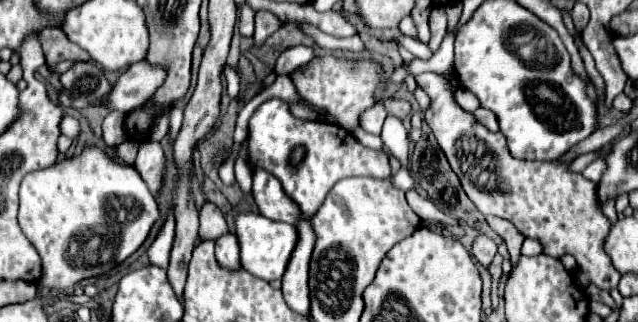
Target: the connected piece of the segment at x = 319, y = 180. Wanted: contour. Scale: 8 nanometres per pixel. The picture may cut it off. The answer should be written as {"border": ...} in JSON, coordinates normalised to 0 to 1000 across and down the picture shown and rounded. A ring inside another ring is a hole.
{"border":[[[420,307],[414,314],[392,363],[389,376],[389,506],[395,525],[414,525],[420,537],[426,537],[445,581],[445,593],[470,637],[470,655],[476,674],[489,674],[502,637],[508,630],[508,612],[514,606],[514,593],[539,550],[582,550],[586,556],[608,556],[611,550],[611,512],[608,512],[608,481],[602,469],[586,469],[577,463],[571,450],[564,450],[555,419],[549,419],[542,401],[524,388],[524,382],[489,382],[480,370],[467,370],[458,357],[451,320],[439,314],[439,307]],[[464,450],[476,450],[480,457],[480,494],[473,500],[473,512],[467,525],[458,525],[451,506],[455,469]]]}

